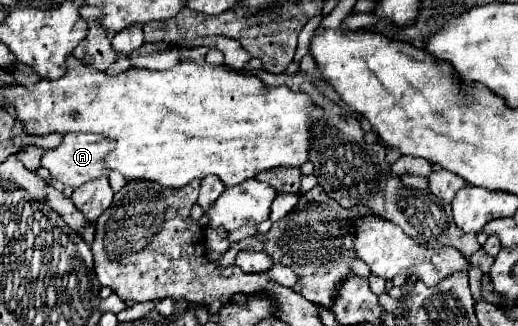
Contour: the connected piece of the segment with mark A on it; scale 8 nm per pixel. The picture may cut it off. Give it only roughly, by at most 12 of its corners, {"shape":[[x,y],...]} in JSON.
{"shape":[[66,134],[42,166],[78,188],[110,176],[104,158],[114,140]]}

